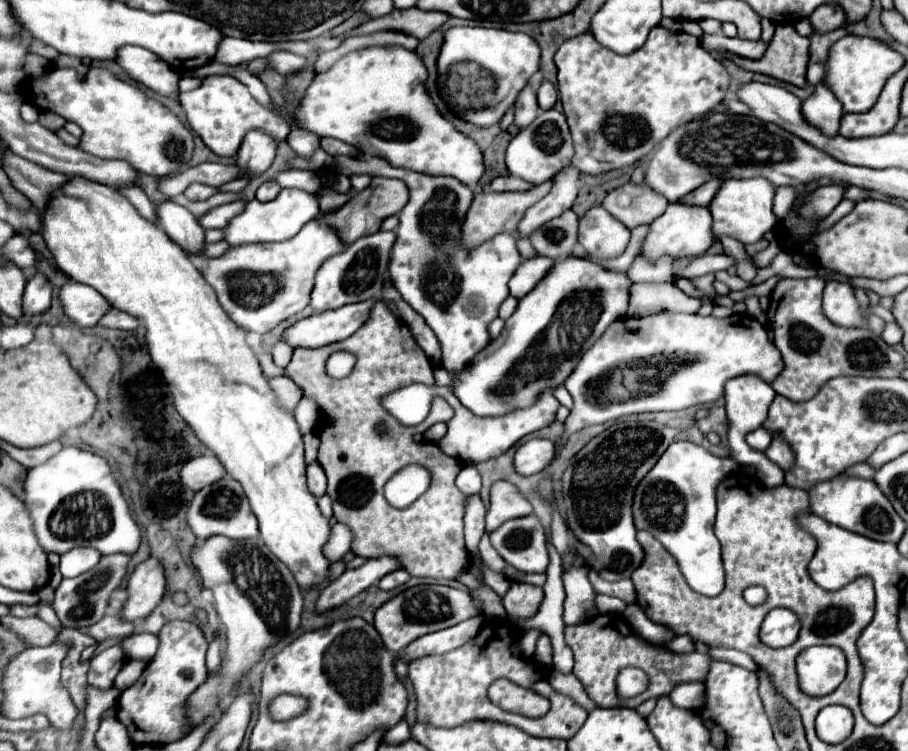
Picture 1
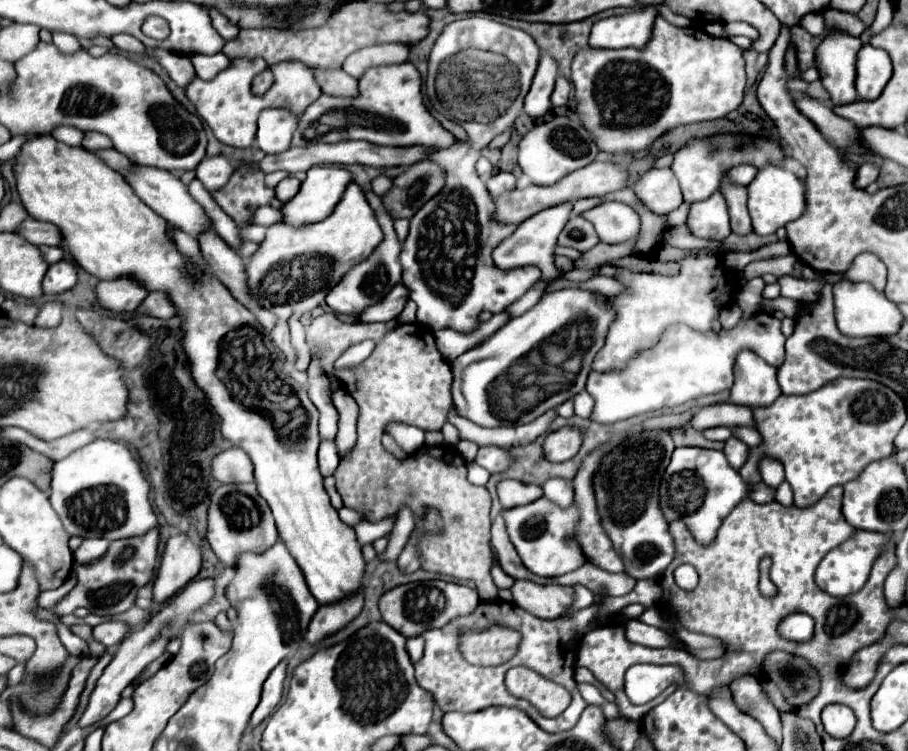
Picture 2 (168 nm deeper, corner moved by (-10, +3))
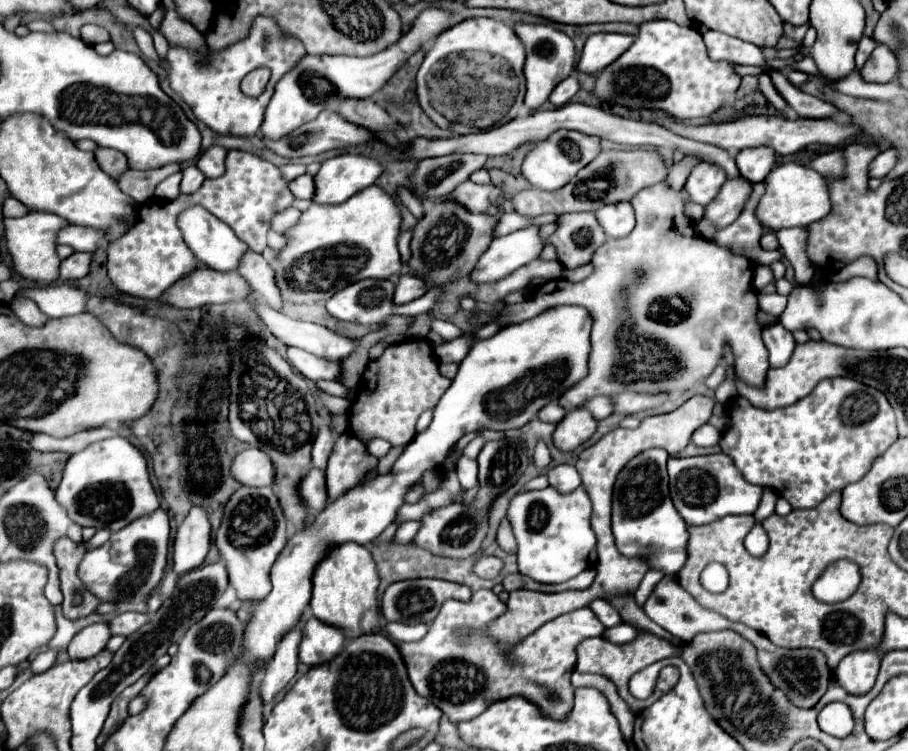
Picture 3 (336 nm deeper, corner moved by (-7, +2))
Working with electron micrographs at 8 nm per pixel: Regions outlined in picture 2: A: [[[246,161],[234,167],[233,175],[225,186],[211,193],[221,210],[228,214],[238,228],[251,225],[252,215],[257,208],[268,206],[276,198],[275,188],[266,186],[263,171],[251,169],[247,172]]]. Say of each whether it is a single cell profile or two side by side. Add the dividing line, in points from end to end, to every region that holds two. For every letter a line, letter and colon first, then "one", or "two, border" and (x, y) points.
A: one

